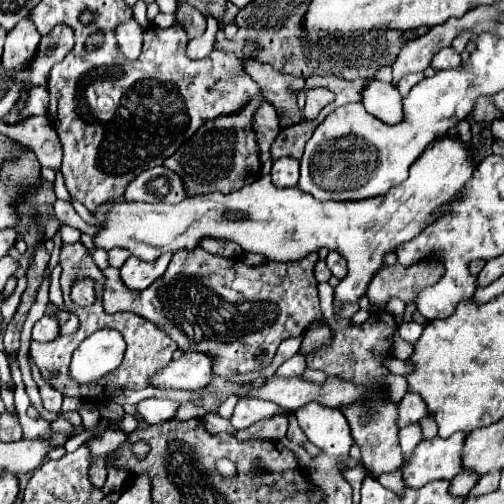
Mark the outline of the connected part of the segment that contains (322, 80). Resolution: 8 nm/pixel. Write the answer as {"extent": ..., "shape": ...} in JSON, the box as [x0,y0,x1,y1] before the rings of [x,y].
{"extent":[305,77,365,111],"shape":[[[309,77],[305,89],[313,89],[313,87],[327,87],[335,93],[335,101],[329,105],[329,111],[333,111],[335,107],[343,105],[343,103],[351,103],[351,101],[361,101],[361,87],[365,87],[365,79],[355,79],[355,81],[345,81],[341,77]]]}

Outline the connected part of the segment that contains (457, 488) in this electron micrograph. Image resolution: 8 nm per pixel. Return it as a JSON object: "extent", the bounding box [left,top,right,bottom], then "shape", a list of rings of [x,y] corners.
{"extent":[449,471,477,497],"shape":[[[461,471],[457,473],[457,477],[451,481],[449,489],[451,489],[451,495],[453,497],[465,497],[469,495],[469,491],[473,489],[473,485],[477,483],[477,475],[473,471]]]}

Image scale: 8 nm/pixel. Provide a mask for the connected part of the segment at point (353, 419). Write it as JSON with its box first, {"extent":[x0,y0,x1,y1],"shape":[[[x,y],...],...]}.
{"extent":[343,393,403,477],"shape":[[[375,393],[369,403],[355,403],[355,405],[349,405],[347,409],[343,409],[343,415],[347,417],[347,421],[351,425],[351,435],[361,449],[363,465],[365,465],[369,477],[379,477],[383,473],[397,471],[401,467],[403,455],[397,455],[399,429],[395,425],[395,421],[397,421],[397,405],[395,403],[389,403],[389,401],[385,401],[385,395]]]}

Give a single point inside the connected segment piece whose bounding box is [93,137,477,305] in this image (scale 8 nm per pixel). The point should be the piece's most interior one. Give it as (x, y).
(286, 224)

